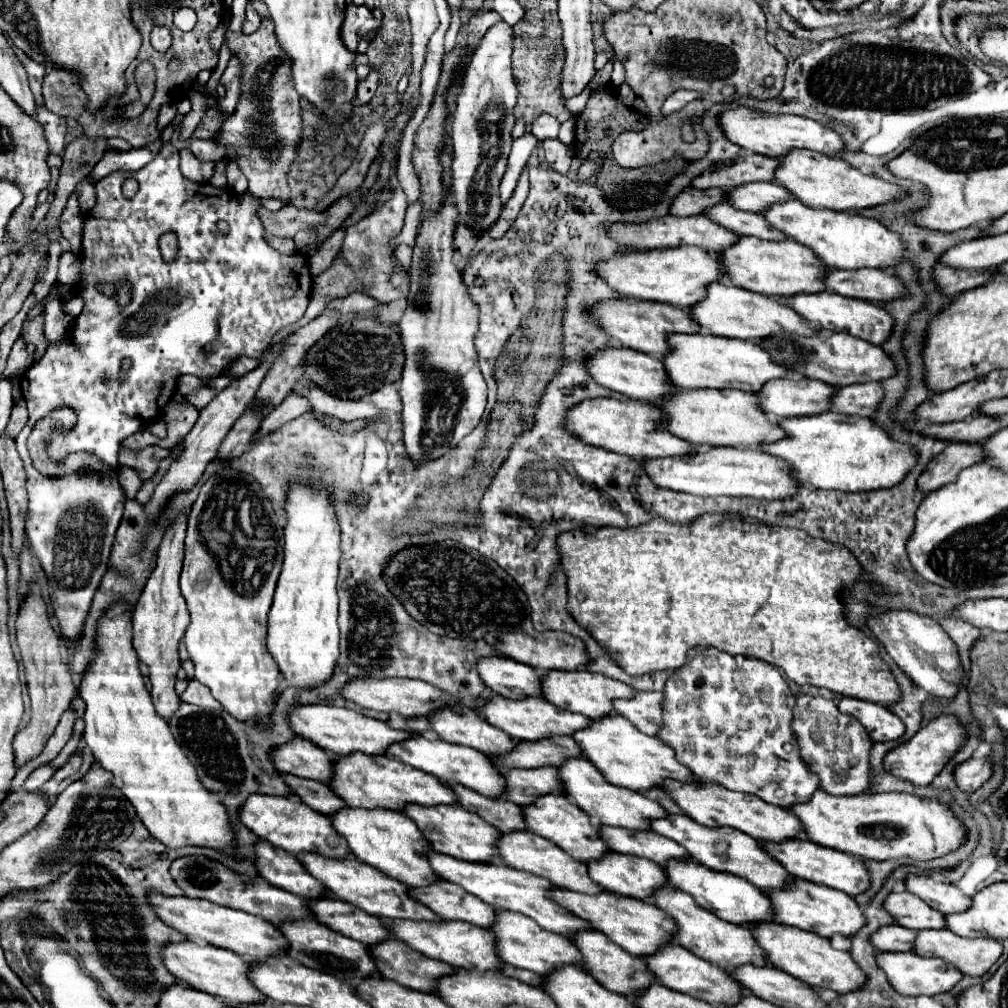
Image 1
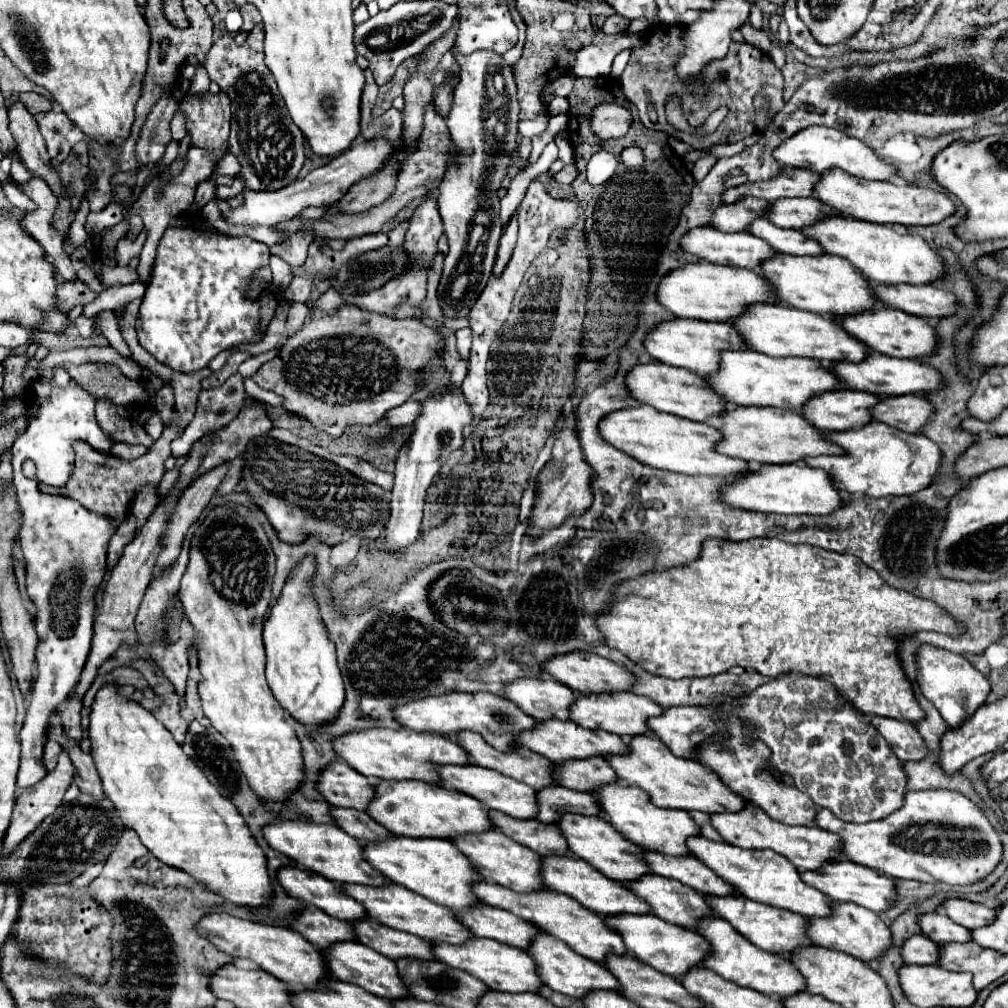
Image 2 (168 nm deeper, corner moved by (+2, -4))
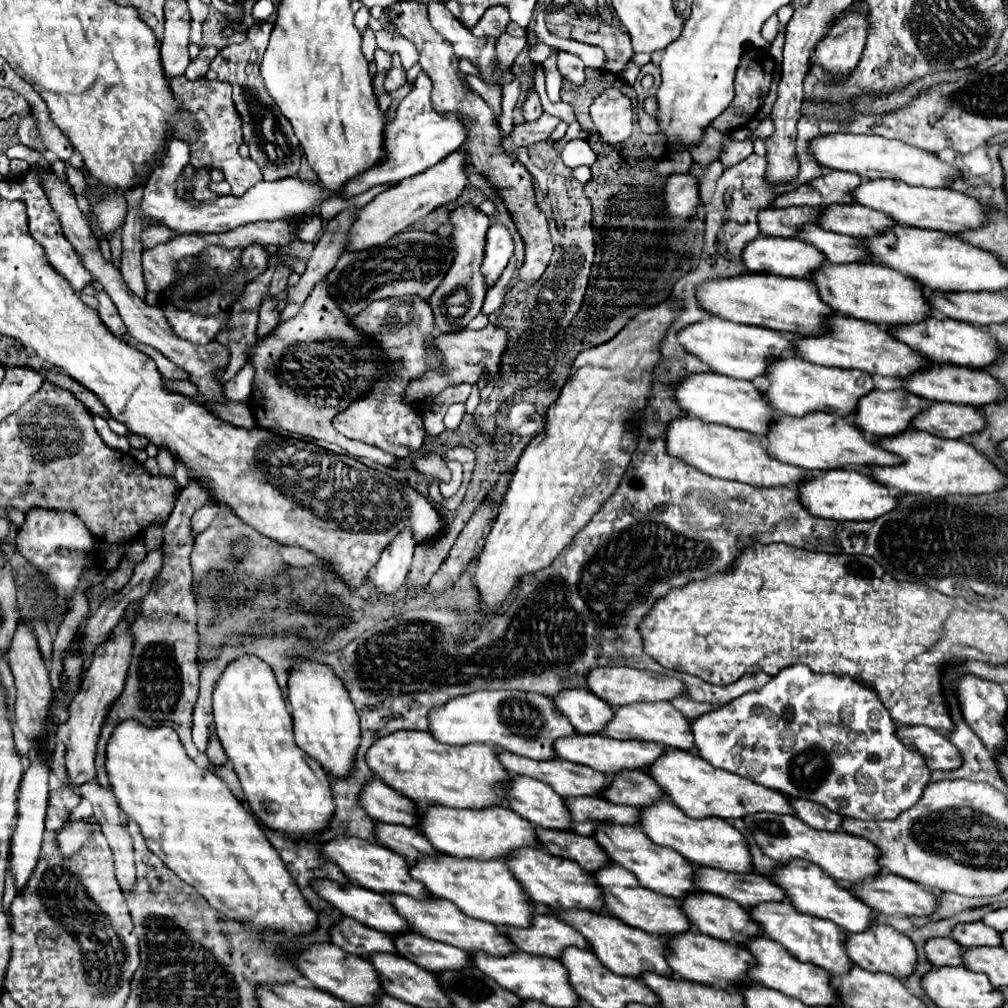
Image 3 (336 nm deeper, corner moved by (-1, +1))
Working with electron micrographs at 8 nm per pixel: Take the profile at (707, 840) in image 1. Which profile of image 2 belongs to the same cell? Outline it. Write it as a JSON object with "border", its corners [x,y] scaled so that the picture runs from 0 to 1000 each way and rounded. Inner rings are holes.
{"border":[[[685,830],[683,834],[685,844],[688,850],[692,850],[696,856],[700,856],[708,866],[714,866],[716,872],[724,874],[734,882],[734,886],[742,892],[768,898],[772,902],[780,902],[798,910],[823,910],[825,908],[825,894],[821,888],[813,886],[812,882],[800,878],[794,872],[792,862],[780,854],[780,850],[768,846],[768,844],[742,844],[732,842],[722,836],[710,836],[700,830]]]}

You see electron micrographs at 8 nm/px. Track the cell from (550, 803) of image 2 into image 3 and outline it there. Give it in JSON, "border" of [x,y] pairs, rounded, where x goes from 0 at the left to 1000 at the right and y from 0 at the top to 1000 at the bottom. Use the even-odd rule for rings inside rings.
{"border":[[[572,790],[568,794],[561,792],[561,800],[566,806],[566,821],[576,829],[586,829],[592,815],[608,817],[632,817],[634,804],[608,798],[592,790]]]}

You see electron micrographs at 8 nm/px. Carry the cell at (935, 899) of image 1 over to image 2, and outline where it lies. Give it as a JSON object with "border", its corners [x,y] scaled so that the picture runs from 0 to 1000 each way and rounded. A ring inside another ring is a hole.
{"border":[[[942,892],[935,898],[935,902],[946,916],[958,922],[970,922],[976,918],[984,918],[988,912],[988,902],[982,902],[972,896],[962,896],[956,892]]]}

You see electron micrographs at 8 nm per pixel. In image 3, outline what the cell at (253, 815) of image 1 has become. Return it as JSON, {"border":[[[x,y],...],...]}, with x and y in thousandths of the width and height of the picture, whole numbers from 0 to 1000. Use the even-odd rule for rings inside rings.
{"border":[[[336,829],[332,833],[320,835],[318,837],[318,847],[326,849],[326,853],[330,853],[330,857],[334,857],[342,869],[346,869],[348,875],[366,881],[370,885],[382,887],[382,885],[394,885],[394,887],[404,887],[410,891],[424,891],[424,883],[418,875],[410,873],[406,869],[406,857],[400,849],[388,845],[386,841],[378,839],[376,835],[366,835],[360,831],[352,831],[352,829]]]}

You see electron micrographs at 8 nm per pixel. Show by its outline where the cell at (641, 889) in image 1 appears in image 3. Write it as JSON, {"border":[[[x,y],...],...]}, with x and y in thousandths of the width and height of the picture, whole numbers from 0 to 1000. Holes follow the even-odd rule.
{"border":[[[695,883],[684,885],[680,891],[676,891],[676,903],[680,905],[684,917],[691,921],[691,925],[713,931],[713,933],[721,933],[727,937],[739,937],[739,933],[755,927],[753,919],[743,911],[743,905],[737,899],[717,889],[705,887],[705,885],[695,885]]]}

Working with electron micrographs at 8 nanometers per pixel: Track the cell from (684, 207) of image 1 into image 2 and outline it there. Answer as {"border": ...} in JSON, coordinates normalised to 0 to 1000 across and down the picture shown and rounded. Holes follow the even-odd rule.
{"border":[[[740,195],[740,199],[732,199],[726,203],[716,203],[708,209],[708,225],[720,229],[720,231],[734,231],[742,229],[748,217],[758,215],[758,211],[764,207],[762,199]]]}

